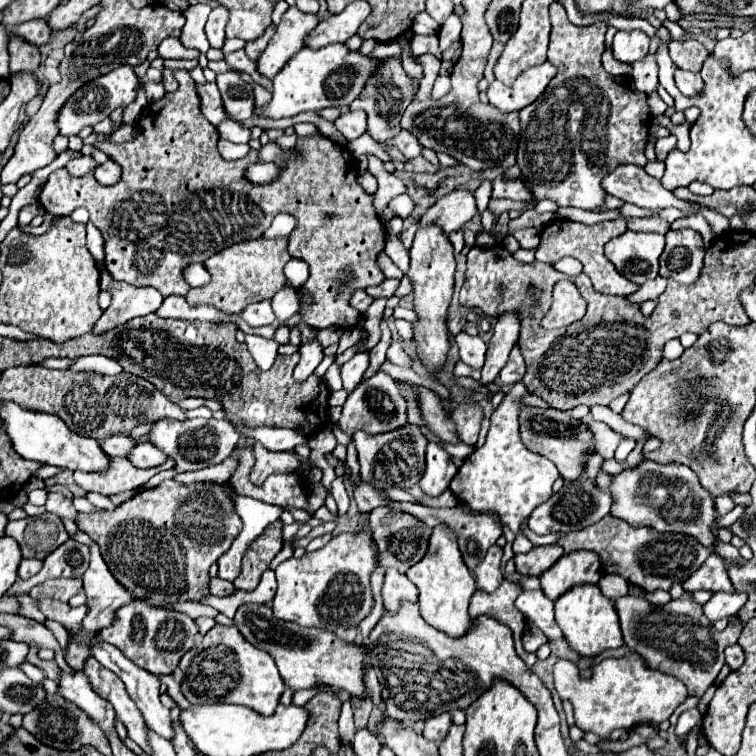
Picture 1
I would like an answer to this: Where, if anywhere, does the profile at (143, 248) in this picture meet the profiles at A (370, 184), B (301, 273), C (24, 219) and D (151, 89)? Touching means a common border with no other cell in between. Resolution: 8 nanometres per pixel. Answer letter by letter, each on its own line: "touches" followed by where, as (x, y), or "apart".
A: touches (361, 186)
B: touches (307, 267)
C: touches (41, 206)
D: touches (157, 99)

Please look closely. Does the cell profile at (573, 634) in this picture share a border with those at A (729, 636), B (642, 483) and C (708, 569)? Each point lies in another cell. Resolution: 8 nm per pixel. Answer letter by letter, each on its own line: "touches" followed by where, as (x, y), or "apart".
A: touches (618, 621)
B: apart
C: apart

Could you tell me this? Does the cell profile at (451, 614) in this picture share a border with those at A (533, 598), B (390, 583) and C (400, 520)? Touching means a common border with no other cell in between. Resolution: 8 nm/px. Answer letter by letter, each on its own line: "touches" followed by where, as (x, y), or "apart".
A: apart
B: touches (414, 584)
C: touches (425, 554)

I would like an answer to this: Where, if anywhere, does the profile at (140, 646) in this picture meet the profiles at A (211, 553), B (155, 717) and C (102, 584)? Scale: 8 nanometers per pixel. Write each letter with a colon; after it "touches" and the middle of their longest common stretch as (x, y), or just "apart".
A: touches (149, 603)
B: touches (128, 658)
C: touches (114, 615)

